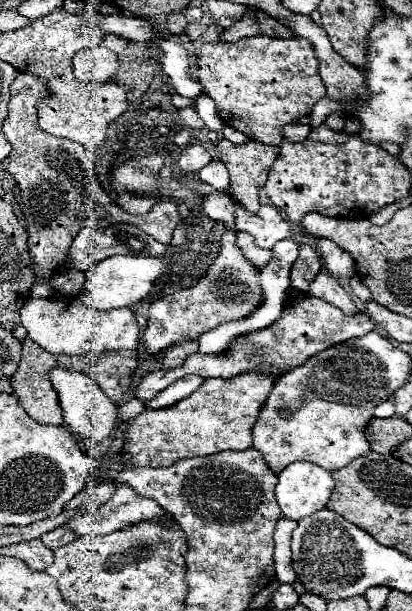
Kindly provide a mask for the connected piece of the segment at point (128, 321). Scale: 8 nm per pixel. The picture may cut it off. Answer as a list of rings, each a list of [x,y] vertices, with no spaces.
[[[67,297],[63,301],[49,299],[29,299],[21,307],[21,325],[27,329],[29,337],[53,355],[87,355],[87,353],[107,353],[115,349],[137,351],[141,347],[141,329],[137,325],[135,313],[131,309],[115,311],[95,311],[83,305],[77,297]]]

